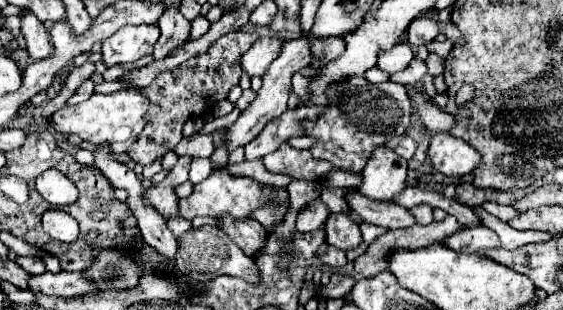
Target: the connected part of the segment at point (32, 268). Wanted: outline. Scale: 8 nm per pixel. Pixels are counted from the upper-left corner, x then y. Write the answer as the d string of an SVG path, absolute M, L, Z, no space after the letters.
M16 258L16 262L28 272L28 274L42 274L46 268L44 268L44 262L40 258Z

